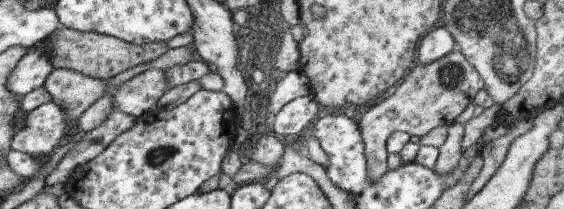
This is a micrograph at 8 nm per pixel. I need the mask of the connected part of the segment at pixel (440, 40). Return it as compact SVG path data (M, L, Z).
M440 23L420 41L417 48L419 64L436 62L436 60L444 58L456 48L456 42L454 42L452 34L443 26L444 24Z

